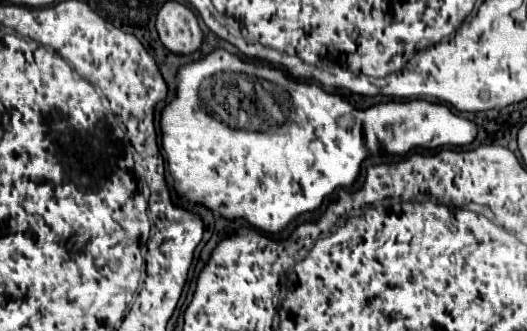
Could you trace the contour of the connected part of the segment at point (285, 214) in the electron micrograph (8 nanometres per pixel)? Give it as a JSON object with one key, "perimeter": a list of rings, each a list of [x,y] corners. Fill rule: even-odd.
{"perimeter":[[[216,49],[212,51],[208,57],[200,59],[198,63],[180,67],[178,71],[178,93],[176,93],[176,101],[172,101],[168,107],[164,107],[162,111],[162,147],[168,159],[168,167],[170,173],[174,177],[176,183],[176,191],[180,195],[184,195],[190,201],[198,201],[204,203],[206,207],[222,213],[226,219],[246,219],[250,225],[254,225],[256,229],[264,231],[264,233],[278,233],[282,231],[292,219],[296,219],[298,215],[306,213],[306,211],[314,211],[320,207],[320,203],[324,199],[328,199],[338,187],[348,187],[356,181],[358,173],[360,173],[360,163],[368,153],[408,153],[414,147],[426,147],[426,149],[436,149],[442,145],[468,145],[476,139],[478,135],[478,127],[476,123],[454,115],[446,105],[442,103],[433,103],[430,101],[388,101],[388,103],[380,103],[374,105],[370,109],[358,111],[354,107],[350,107],[348,101],[344,101],[340,95],[332,95],[326,93],[324,89],[320,89],[314,83],[302,83],[302,81],[294,81],[290,77],[286,77],[280,69],[268,67],[268,65],[260,65],[254,61],[244,61],[238,55],[232,55],[224,49]]]}

